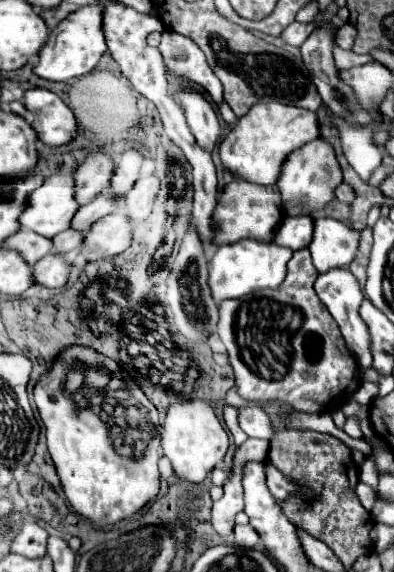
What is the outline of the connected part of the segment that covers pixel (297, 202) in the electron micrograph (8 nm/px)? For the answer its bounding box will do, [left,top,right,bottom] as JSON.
[278,138,342,214]

